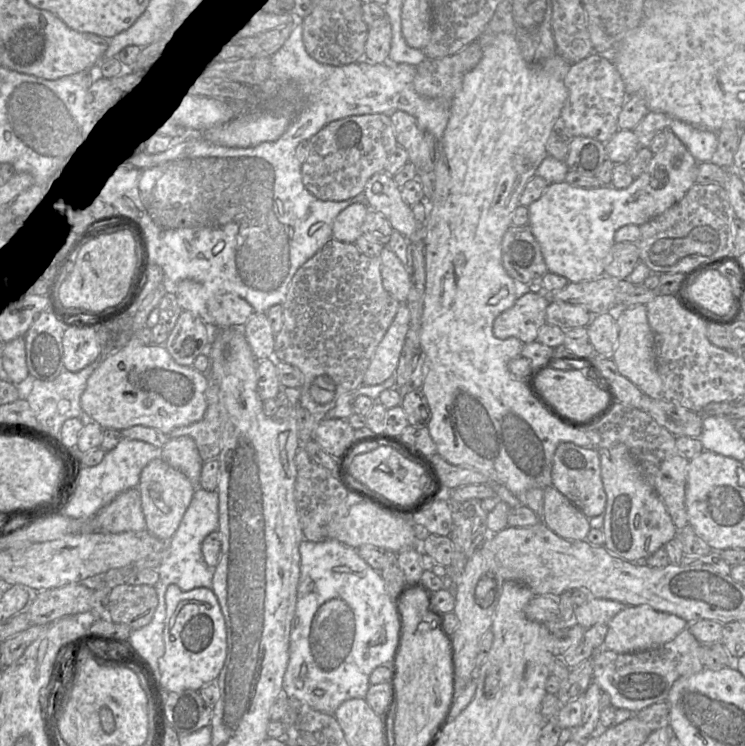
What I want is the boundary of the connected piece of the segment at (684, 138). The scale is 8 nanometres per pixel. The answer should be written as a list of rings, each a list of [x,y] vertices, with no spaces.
[[[671,119],[668,127],[688,149],[697,162],[711,162],[718,144],[718,133],[697,128],[678,119]]]

